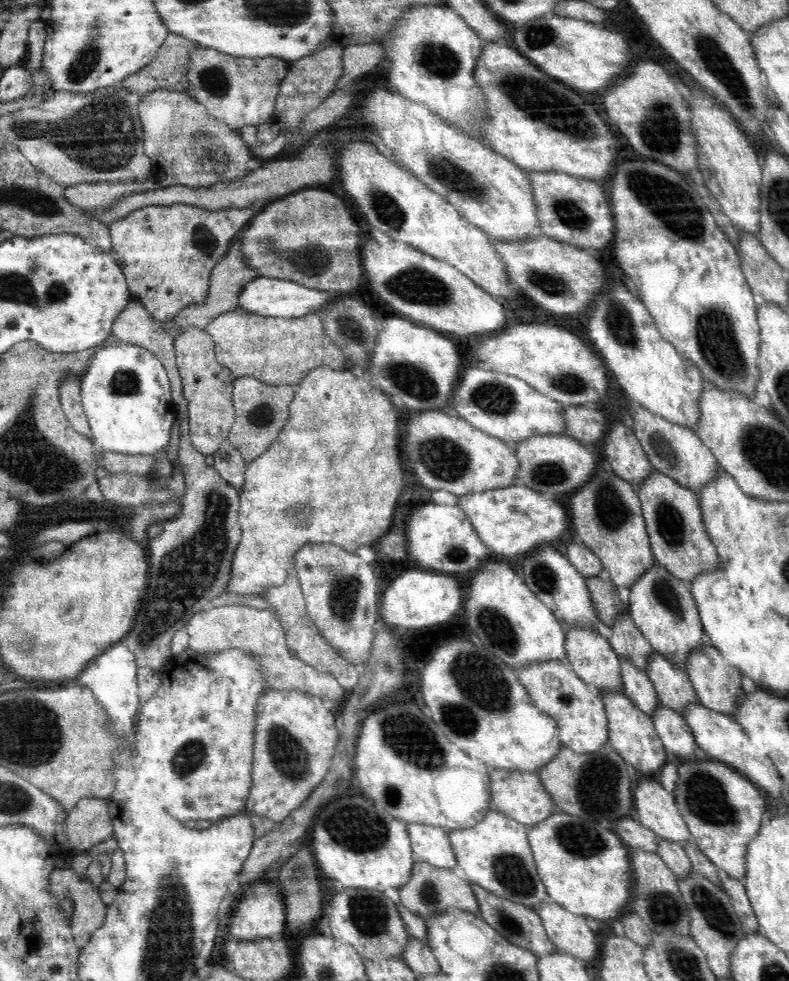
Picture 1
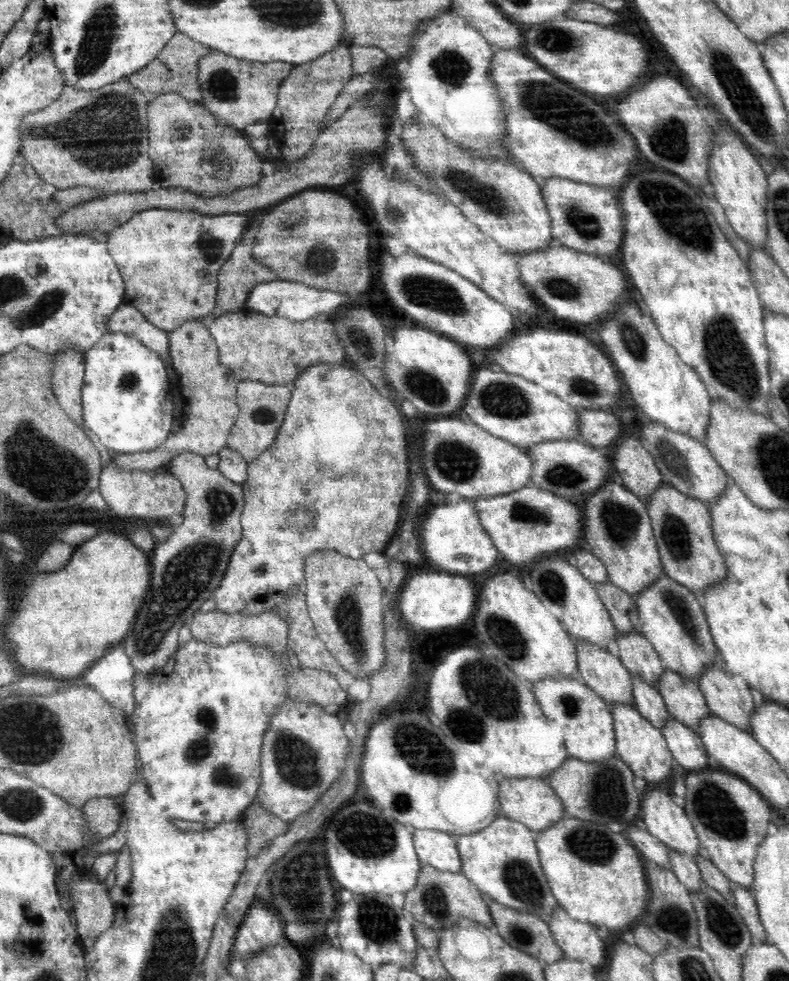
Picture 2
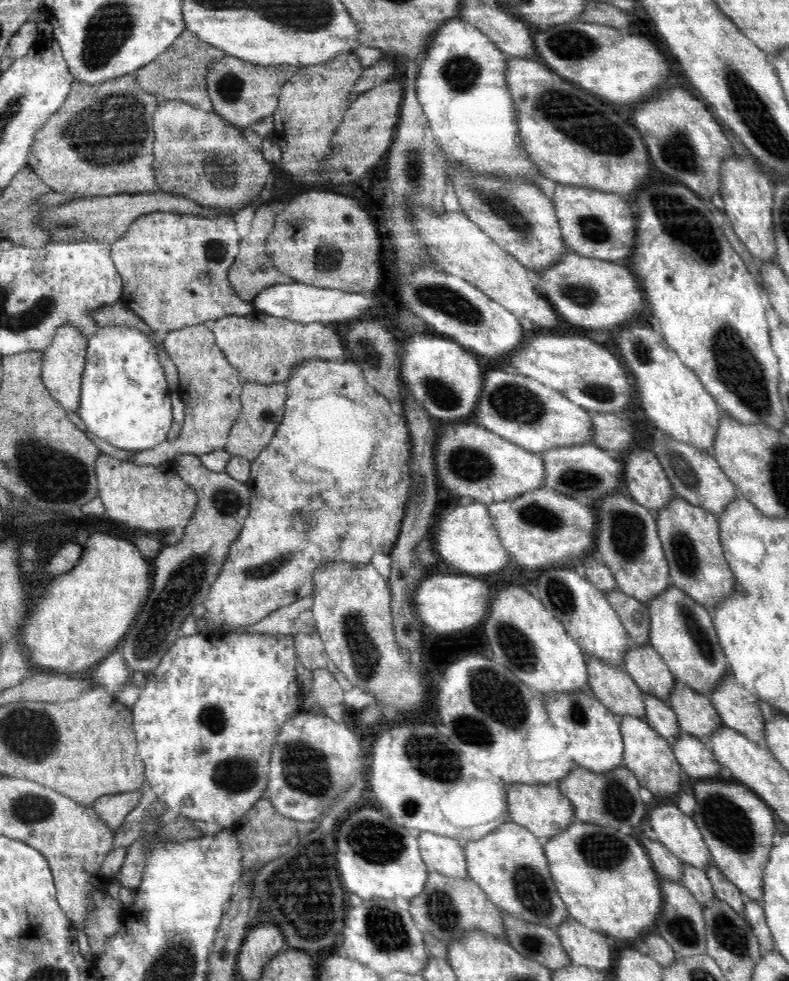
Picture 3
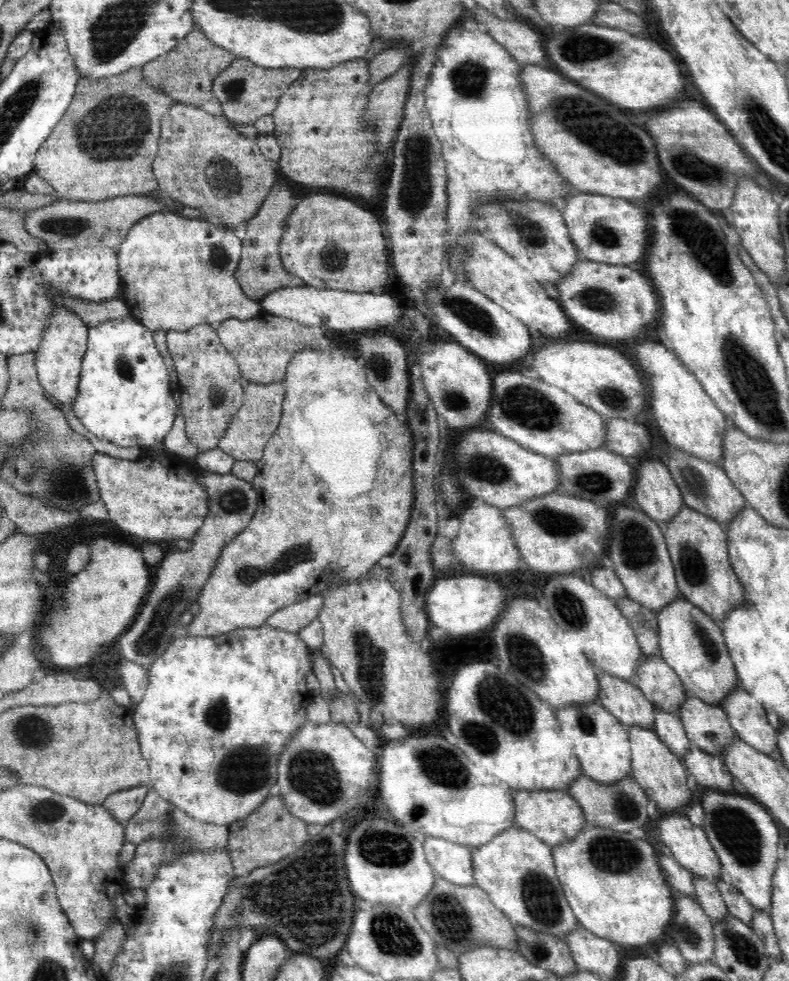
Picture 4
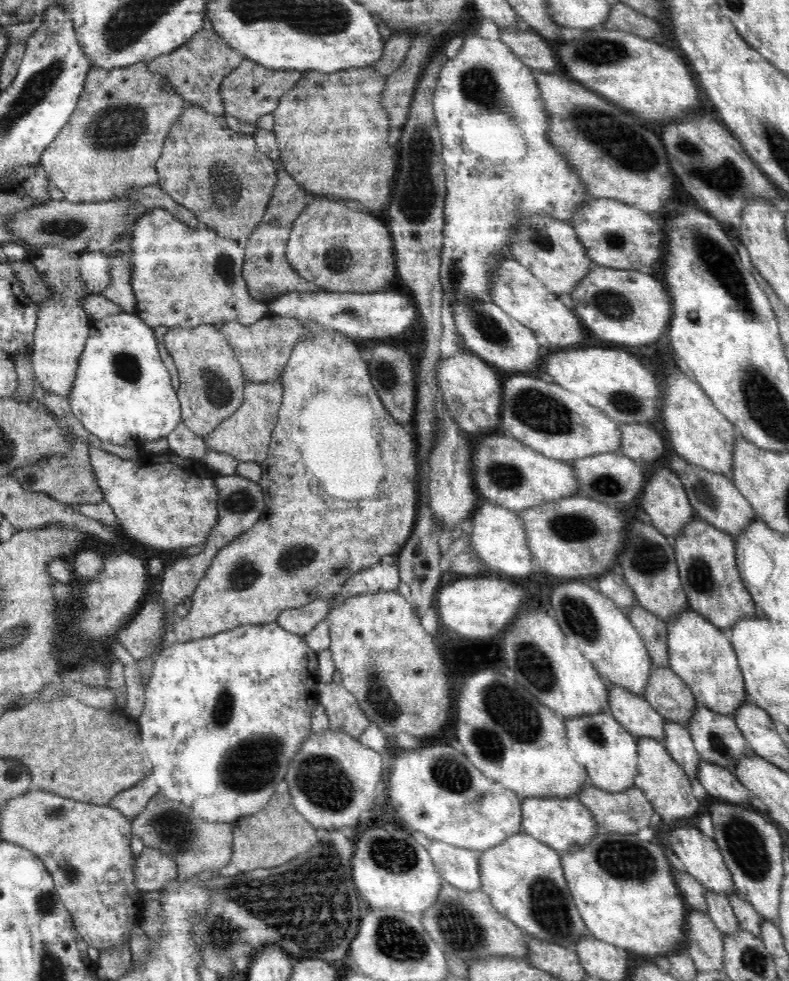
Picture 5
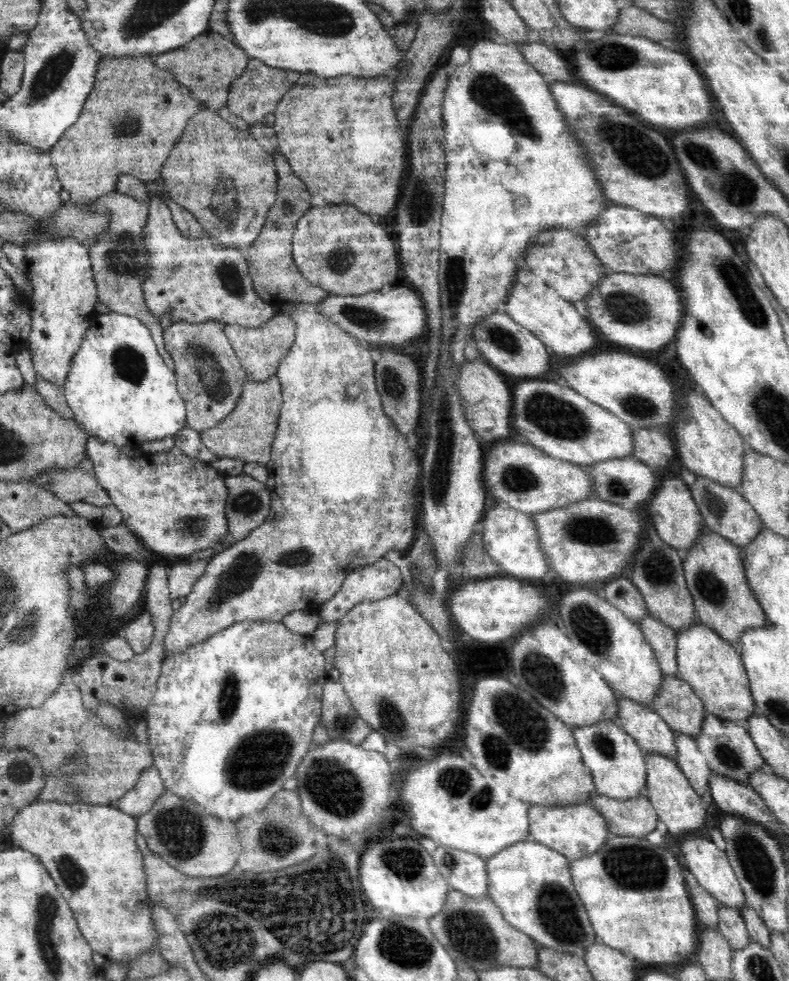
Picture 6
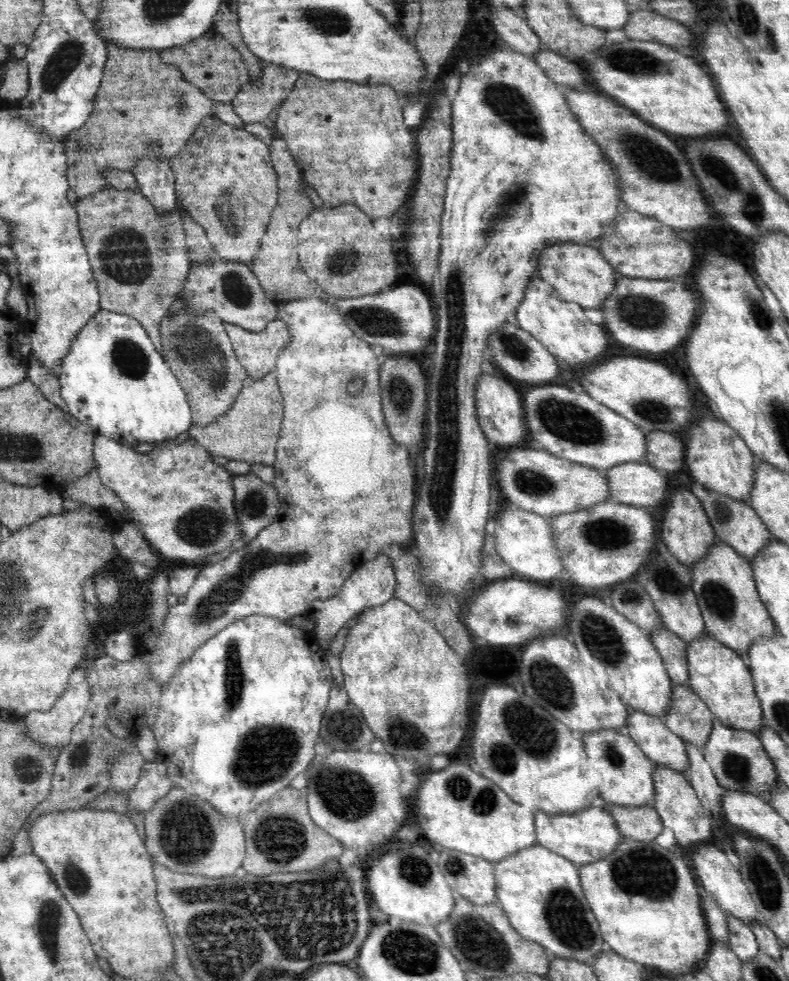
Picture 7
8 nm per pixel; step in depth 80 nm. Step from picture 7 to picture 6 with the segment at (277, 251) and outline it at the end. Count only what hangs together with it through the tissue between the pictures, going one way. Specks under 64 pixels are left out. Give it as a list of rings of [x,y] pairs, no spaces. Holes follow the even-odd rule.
[[[282,151],[273,153],[273,159],[277,168],[277,196],[275,204],[269,210],[265,226],[262,228],[258,239],[248,248],[248,271],[250,277],[254,279],[254,289],[256,293],[266,303],[280,306],[286,301],[294,303],[322,303],[329,298],[329,292],[312,284],[296,267],[294,257],[292,257],[292,243],[297,228],[297,222],[312,209],[309,191],[302,180],[296,177],[288,159],[284,157]]]

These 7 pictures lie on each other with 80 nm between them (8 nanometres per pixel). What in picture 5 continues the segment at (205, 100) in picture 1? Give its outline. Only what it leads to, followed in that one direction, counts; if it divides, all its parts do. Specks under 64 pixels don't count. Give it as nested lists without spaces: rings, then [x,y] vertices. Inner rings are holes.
[[[244,58],[220,84],[220,97],[224,103],[225,113],[239,121],[257,125],[262,116],[277,109],[282,95],[292,90],[300,78],[301,72],[298,70],[272,70]]]

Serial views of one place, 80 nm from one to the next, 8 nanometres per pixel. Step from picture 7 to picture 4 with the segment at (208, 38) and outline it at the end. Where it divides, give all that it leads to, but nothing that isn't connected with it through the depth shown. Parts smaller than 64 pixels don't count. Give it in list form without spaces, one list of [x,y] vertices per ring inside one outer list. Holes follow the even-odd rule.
[[[194,28],[170,52],[147,62],[142,67],[142,73],[148,84],[156,87],[157,90],[164,91],[164,94],[172,97],[175,102],[200,107],[210,114],[222,116],[224,111],[222,111],[220,101],[212,93],[212,82],[222,70],[226,70],[234,62],[234,58],[237,56],[224,50],[224,47],[216,46],[204,35],[204,31]]]

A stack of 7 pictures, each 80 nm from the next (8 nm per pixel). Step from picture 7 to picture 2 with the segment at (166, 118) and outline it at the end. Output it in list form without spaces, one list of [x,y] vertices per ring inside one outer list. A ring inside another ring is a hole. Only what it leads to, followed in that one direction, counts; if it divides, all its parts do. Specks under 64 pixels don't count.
[[[128,77],[121,78],[112,84],[100,87],[98,90],[80,90],[76,87],[66,86],[56,102],[52,102],[52,104],[46,106],[44,110],[30,112],[30,114],[22,120],[22,124],[20,124],[20,139],[22,139],[21,154],[36,170],[40,179],[54,185],[58,190],[74,189],[77,187],[88,187],[88,189],[106,191],[106,193],[134,193],[153,190],[157,185],[153,161],[148,154],[148,115],[146,115],[146,106],[148,106],[148,102],[150,102],[149,97],[141,90],[138,90],[138,88],[130,85]]]

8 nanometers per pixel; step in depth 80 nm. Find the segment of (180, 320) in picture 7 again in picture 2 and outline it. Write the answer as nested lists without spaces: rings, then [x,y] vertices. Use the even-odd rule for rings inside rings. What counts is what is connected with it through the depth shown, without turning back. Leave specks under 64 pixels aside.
[[[198,321],[182,324],[169,332],[169,353],[176,375],[178,376],[178,388],[183,401],[182,408],[182,426],[176,433],[166,439],[166,442],[160,448],[152,451],[135,452],[132,454],[119,454],[109,457],[122,470],[154,470],[155,468],[166,465],[172,458],[182,454],[182,452],[193,452],[194,454],[207,457],[208,455],[218,453],[227,446],[227,440],[230,436],[232,427],[237,421],[240,409],[238,408],[238,395],[236,395],[239,384],[234,377],[234,373],[226,365],[220,363],[218,347],[215,343],[209,327],[205,327]]]

